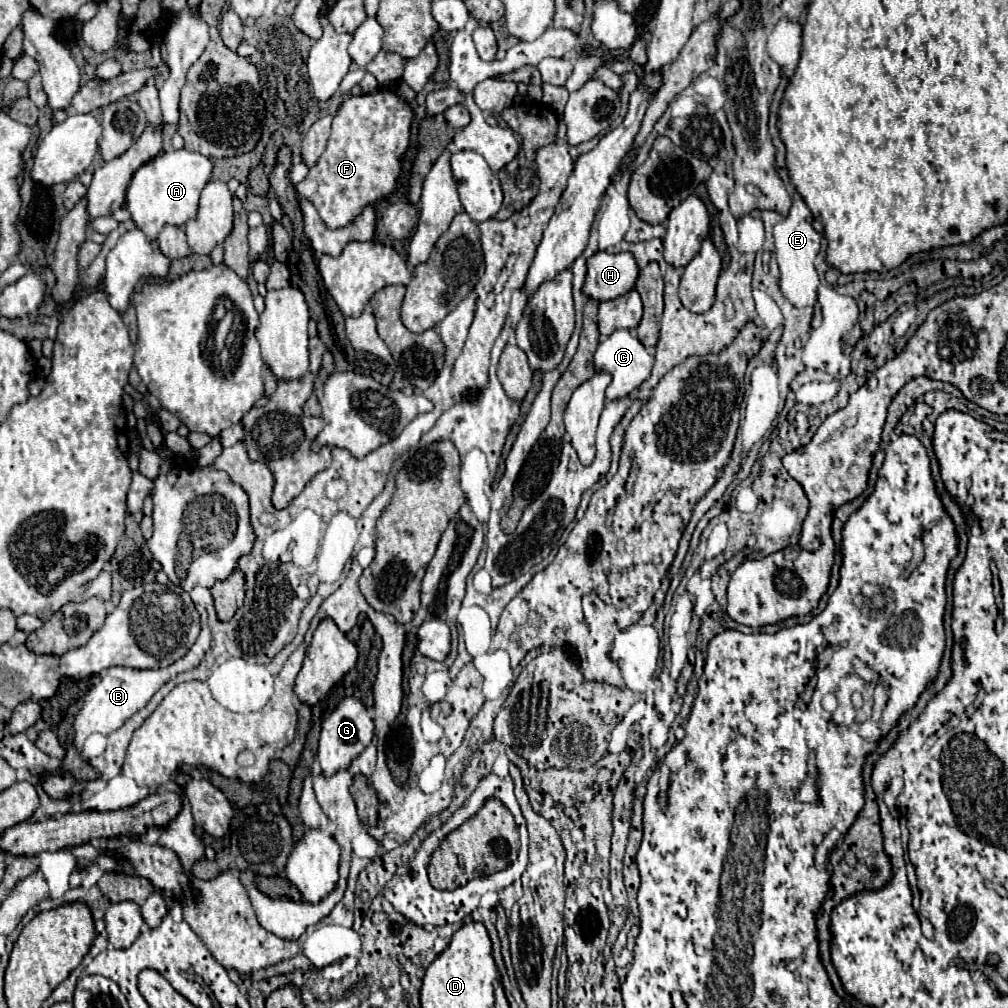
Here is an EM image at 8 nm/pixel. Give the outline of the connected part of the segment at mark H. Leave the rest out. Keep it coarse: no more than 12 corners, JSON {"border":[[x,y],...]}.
{"border":[[630,252],[588,258],[582,292],[614,300],[634,288],[638,266]]}

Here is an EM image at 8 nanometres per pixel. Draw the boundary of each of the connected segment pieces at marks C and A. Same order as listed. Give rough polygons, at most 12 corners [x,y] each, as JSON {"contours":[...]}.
{"contours":[[[616,330],[594,352],[596,372],[608,372],[608,400],[636,390],[654,356]],[[162,152],[134,172],[126,208],[150,240],[194,218],[210,158]]]}

